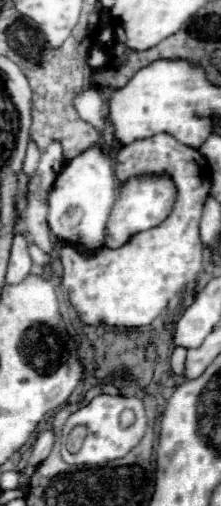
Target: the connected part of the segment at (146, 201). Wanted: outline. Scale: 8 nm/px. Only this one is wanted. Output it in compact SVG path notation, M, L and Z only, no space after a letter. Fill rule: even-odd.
M168 172L130 176L126 182L120 182L118 196L106 224L106 246L118 248L126 240L130 240L130 236L134 236L136 232L162 224L172 212L174 202L176 202L176 184Z

